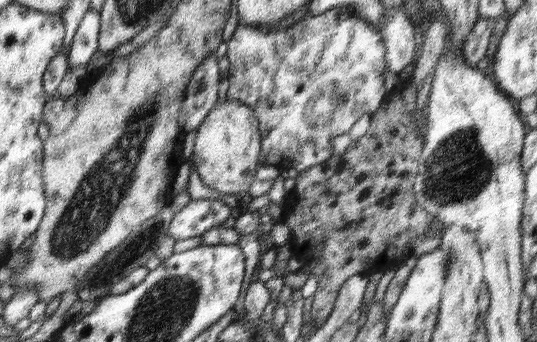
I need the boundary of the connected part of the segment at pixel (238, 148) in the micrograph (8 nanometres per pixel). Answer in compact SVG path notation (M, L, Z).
M226 98L223 102L217 101L209 110L208 116L196 129L193 153L189 158L194 161L206 187L236 199L241 193L249 195L249 187L257 180L256 173L260 167L261 136L258 125L253 110L240 101Z

